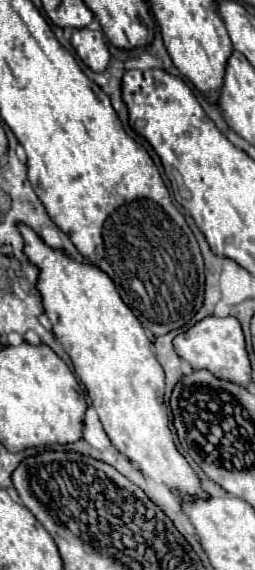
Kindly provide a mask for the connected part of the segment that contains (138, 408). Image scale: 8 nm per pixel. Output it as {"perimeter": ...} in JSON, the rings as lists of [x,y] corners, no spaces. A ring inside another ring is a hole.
{"perimeter":[[[19,226],[19,230],[25,238],[29,260],[41,270],[39,292],[43,296],[45,314],[53,322],[55,338],[71,358],[75,374],[87,384],[87,394],[91,402],[95,400],[95,410],[113,446],[171,494],[191,494],[199,500],[207,500],[209,494],[201,478],[177,450],[173,432],[169,430],[169,418],[163,410],[163,368],[151,350],[141,322],[123,304],[111,278],[93,264],[75,262],[67,254],[49,248],[31,228]]]}

